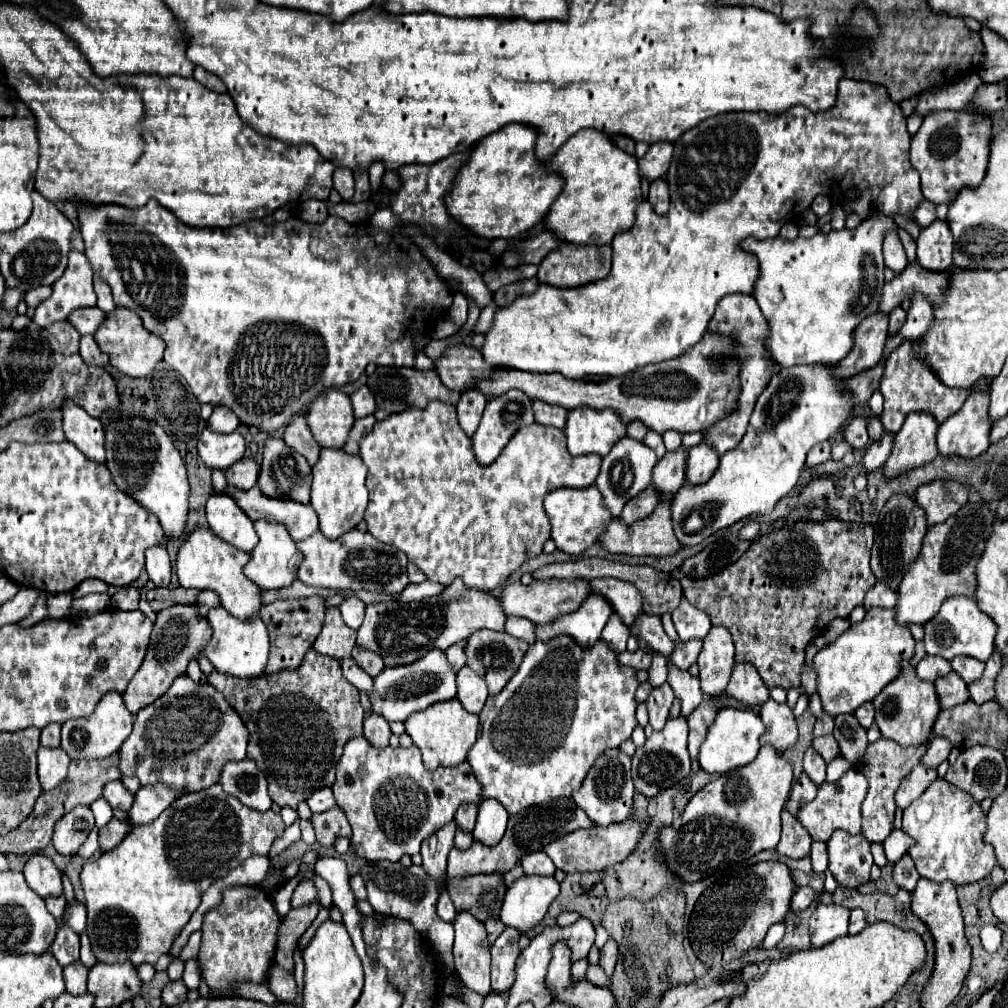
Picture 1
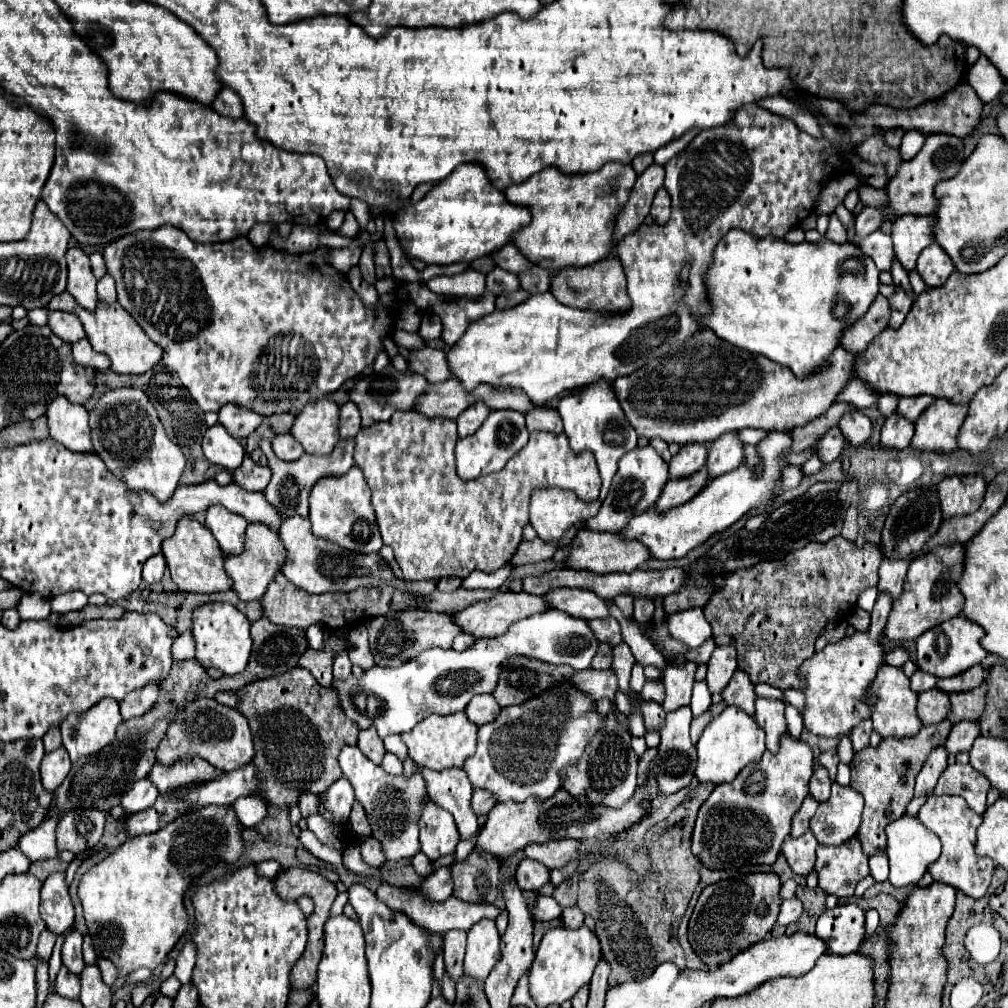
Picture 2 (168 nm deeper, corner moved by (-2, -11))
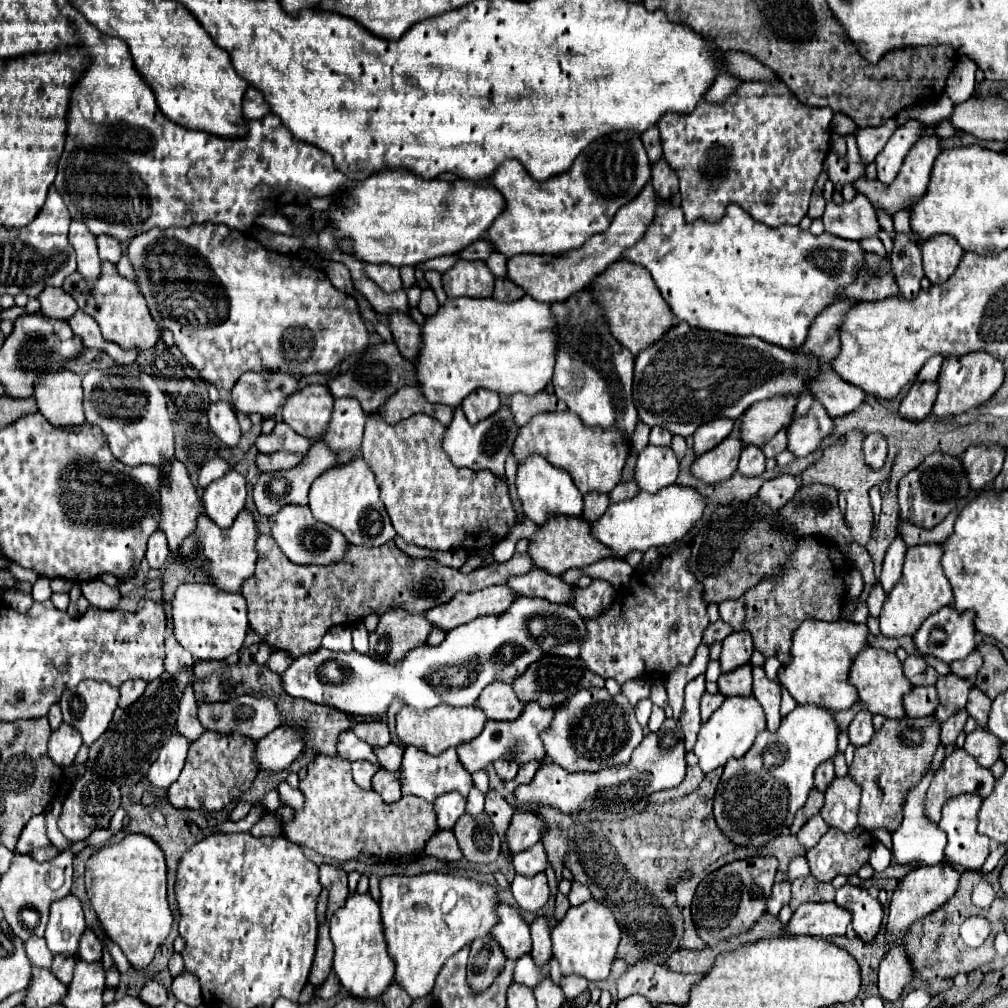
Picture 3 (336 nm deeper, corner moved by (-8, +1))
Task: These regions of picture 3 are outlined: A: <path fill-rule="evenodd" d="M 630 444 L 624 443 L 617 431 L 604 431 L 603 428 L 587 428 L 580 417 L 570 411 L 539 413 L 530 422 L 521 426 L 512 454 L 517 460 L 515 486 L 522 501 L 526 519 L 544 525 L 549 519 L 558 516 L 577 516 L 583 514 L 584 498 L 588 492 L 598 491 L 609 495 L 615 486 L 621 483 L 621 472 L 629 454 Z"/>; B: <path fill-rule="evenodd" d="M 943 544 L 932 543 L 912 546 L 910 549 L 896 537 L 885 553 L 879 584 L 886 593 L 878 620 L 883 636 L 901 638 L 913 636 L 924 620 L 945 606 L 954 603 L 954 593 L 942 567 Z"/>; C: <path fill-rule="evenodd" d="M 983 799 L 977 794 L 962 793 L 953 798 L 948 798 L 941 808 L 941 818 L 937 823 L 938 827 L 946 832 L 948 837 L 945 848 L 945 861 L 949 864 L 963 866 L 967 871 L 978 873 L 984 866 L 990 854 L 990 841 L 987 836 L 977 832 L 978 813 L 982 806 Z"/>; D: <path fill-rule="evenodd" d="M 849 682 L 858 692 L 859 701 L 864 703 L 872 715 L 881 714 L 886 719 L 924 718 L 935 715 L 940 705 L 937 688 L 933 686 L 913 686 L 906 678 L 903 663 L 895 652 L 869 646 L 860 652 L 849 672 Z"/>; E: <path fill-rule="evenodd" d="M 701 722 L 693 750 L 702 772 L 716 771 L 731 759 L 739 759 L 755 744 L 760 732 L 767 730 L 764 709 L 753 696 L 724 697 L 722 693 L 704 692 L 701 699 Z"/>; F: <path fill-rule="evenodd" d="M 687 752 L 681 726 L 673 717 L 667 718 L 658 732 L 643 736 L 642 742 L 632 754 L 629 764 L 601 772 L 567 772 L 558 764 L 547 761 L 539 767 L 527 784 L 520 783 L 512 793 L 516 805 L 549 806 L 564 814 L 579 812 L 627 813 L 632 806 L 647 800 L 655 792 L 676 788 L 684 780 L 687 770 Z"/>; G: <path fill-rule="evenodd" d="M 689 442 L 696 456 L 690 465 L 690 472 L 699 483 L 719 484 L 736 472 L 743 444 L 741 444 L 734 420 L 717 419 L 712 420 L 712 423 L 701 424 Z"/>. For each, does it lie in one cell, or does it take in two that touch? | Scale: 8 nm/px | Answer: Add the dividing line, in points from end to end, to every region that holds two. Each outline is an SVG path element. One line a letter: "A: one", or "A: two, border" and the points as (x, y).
A: two, border (518, 464), (532, 453), (543, 455), (571, 476), (582, 495)
B: two, border (907, 549), (903, 558), (901, 576), (887, 595)
C: one
D: two, border (913, 686), (902, 700), (903, 707), (908, 716)
E: two, border (725, 697), (707, 720), (703, 722)
F: one
G: two, border (735, 427), (721, 442), (696, 457)

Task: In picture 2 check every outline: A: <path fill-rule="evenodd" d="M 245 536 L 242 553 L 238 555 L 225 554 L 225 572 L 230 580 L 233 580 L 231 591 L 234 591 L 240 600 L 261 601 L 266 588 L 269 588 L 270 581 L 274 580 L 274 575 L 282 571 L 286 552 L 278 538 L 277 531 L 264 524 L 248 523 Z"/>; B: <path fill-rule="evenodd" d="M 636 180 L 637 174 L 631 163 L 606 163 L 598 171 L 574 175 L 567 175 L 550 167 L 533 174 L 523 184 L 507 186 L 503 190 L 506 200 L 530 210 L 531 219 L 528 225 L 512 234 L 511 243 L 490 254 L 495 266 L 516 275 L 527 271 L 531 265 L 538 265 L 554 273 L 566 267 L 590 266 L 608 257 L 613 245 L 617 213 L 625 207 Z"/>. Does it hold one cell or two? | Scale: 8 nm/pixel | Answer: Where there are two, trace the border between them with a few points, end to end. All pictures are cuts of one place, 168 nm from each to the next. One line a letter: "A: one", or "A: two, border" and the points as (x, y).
A: one
B: two, border (511, 243), (521, 253), (531, 264)

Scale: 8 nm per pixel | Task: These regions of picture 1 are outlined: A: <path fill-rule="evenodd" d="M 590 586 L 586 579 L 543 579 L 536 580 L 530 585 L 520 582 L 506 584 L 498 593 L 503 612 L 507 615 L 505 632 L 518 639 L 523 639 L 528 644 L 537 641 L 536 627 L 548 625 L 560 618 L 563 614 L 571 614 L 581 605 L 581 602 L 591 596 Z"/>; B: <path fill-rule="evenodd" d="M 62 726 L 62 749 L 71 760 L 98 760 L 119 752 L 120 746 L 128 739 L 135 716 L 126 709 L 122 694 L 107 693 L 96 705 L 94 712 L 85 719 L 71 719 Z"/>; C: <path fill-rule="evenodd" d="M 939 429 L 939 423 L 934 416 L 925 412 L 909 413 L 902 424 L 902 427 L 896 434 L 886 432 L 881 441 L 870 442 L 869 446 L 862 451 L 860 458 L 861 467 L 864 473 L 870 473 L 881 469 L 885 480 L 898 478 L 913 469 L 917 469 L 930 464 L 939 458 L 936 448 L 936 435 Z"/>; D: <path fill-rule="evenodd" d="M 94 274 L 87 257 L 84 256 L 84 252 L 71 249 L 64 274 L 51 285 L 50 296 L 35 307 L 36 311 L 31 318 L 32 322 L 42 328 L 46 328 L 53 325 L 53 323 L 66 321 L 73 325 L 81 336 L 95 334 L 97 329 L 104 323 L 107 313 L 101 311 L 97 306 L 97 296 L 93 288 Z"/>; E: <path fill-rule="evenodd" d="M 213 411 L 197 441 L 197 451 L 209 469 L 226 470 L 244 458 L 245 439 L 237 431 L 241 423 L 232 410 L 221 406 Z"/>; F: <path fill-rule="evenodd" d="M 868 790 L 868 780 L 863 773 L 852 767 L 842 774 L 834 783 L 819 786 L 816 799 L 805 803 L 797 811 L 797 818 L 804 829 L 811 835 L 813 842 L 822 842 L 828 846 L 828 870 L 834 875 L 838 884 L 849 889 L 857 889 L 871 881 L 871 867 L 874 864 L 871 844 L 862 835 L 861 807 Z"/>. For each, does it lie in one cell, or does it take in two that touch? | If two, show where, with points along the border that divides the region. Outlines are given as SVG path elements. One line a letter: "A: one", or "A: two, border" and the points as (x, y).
A: two, border (507, 616), (514, 615), (529, 618), (536, 626)
B: one
C: two, border (893, 434), (891, 450), (881, 468)
D: two, border (96, 306), (77, 308), (67, 318), (68, 321)
E: two, border (207, 428), (223, 433), (236, 430)
F: two, border (860, 832), (852, 834), (839, 829), (825, 843)

